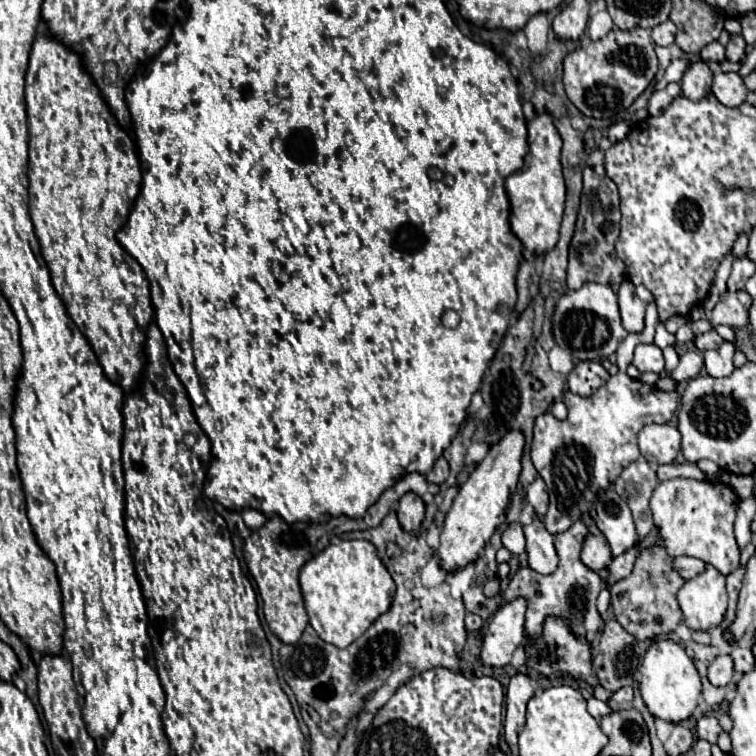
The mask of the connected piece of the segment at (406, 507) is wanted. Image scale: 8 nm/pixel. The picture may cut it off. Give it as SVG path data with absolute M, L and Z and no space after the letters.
M406 493L398 501L398 521L404 531L418 531L424 519L424 501L416 493Z

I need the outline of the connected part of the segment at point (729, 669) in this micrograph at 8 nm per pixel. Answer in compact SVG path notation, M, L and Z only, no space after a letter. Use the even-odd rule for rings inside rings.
M720 655L708 667L708 679L712 685L726 685L734 677L734 663L730 655Z

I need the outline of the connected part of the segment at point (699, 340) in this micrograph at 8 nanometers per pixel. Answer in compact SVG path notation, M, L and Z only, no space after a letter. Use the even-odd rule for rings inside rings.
M714 329L694 339L694 345L696 345L700 351L706 351L706 349L718 349L722 343L724 343L724 339L722 339Z

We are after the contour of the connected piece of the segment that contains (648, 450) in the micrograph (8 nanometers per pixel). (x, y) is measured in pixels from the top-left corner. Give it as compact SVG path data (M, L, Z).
M646 425L638 435L638 445L650 465L674 463L680 451L680 431L674 425Z

